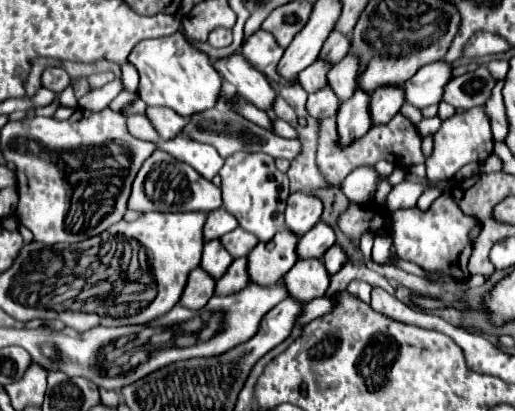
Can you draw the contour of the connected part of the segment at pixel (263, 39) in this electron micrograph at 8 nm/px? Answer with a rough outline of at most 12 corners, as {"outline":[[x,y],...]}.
{"outline":[[256,31],[242,47],[242,55],[268,79],[292,87],[278,75],[284,55],[272,33]]}

